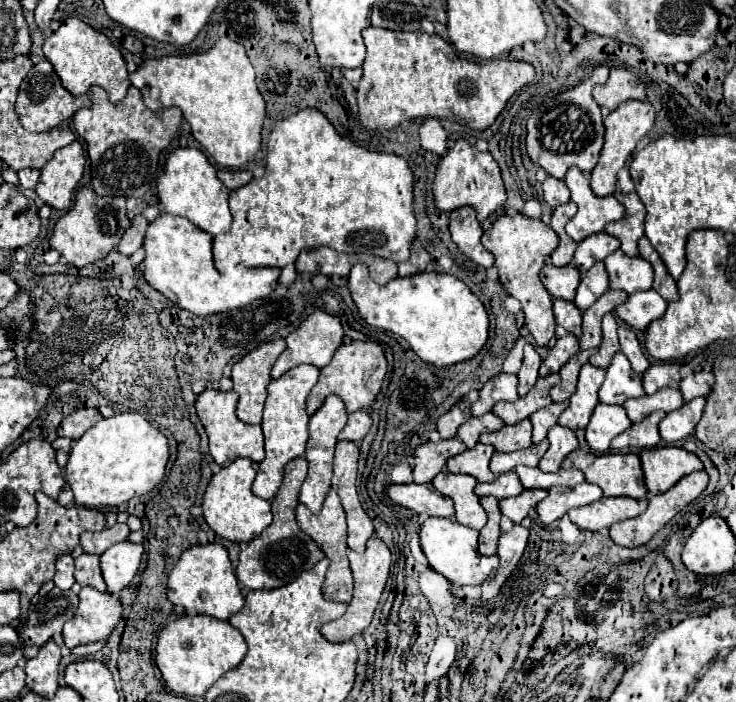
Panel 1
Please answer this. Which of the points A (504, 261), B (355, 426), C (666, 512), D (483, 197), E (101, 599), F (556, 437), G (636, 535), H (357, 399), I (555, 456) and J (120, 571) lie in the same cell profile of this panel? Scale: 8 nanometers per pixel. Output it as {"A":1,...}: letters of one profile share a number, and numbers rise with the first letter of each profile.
{"A":1,"B":2,"C":3,"D":4,"E":5,"F":6,"G":3,"H":7,"I":6,"J":8}

